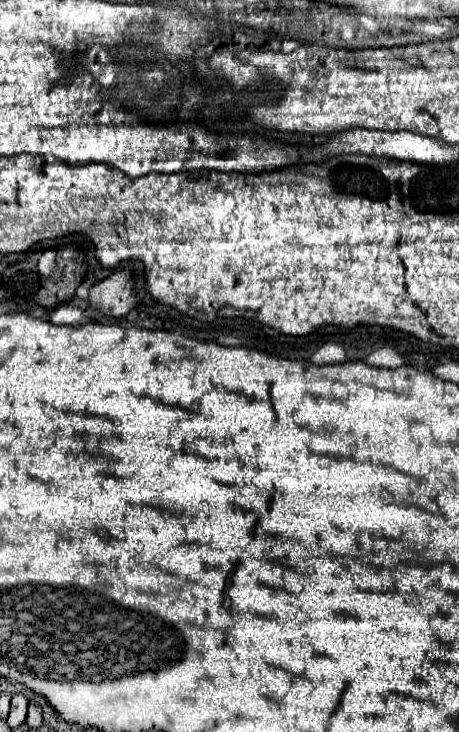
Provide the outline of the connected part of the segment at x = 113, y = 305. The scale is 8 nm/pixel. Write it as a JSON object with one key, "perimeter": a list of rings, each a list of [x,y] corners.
{"perimeter":[[[113,272],[109,278],[97,282],[89,290],[89,306],[105,316],[125,316],[135,304],[131,272]]]}

